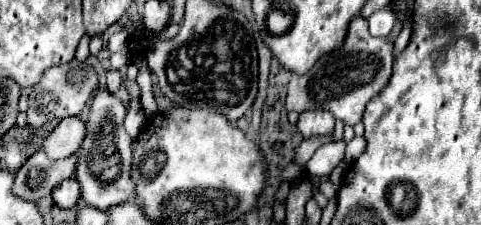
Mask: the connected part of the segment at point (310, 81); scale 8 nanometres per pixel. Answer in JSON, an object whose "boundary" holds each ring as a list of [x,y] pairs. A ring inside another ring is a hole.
{"boundary":[[[355,16],[349,24],[345,44],[339,50],[333,50],[319,58],[319,62],[303,76],[291,74],[287,86],[287,112],[305,112],[305,110],[329,110],[337,120],[343,120],[349,126],[361,122],[367,102],[383,90],[391,78],[393,68],[393,48],[395,42],[389,38],[375,38],[369,34],[369,24],[363,16]]]}

